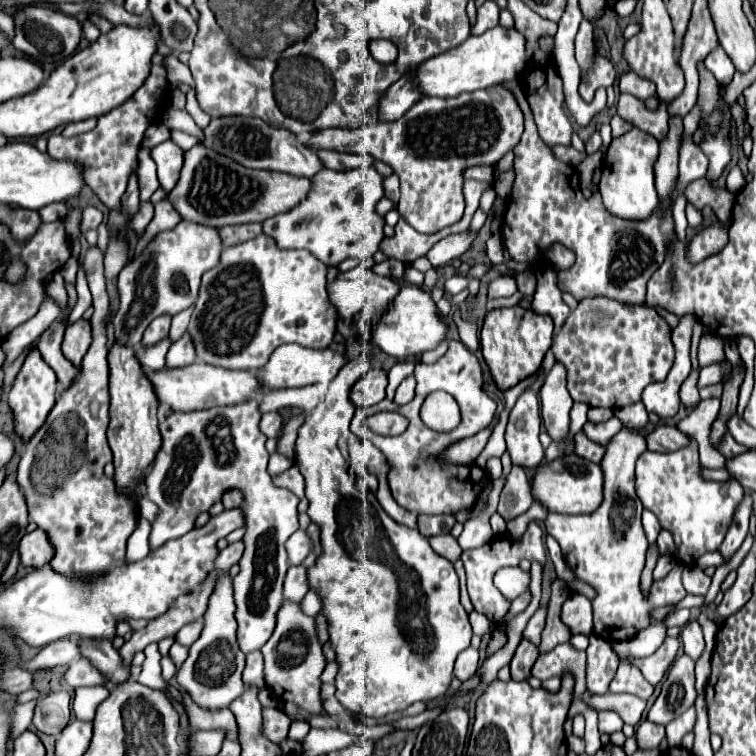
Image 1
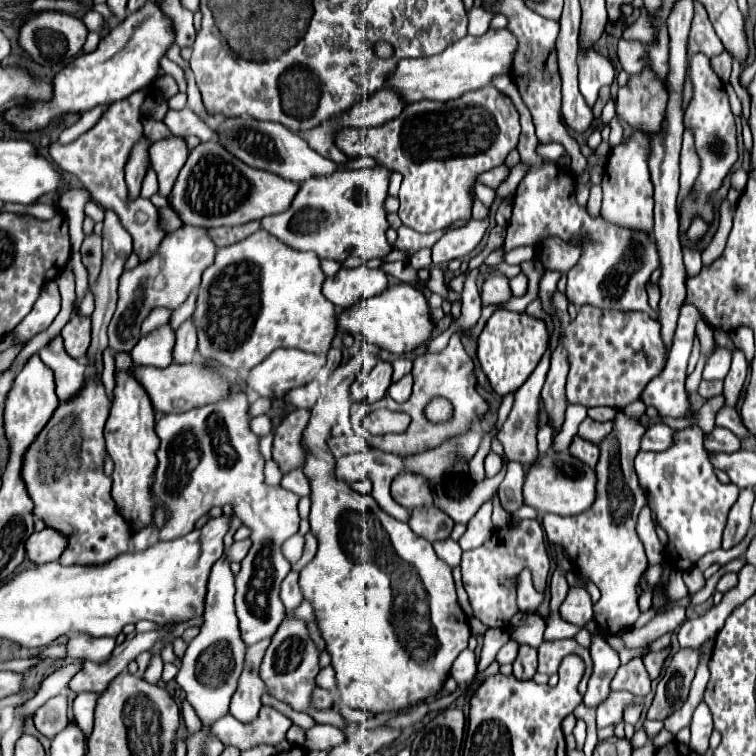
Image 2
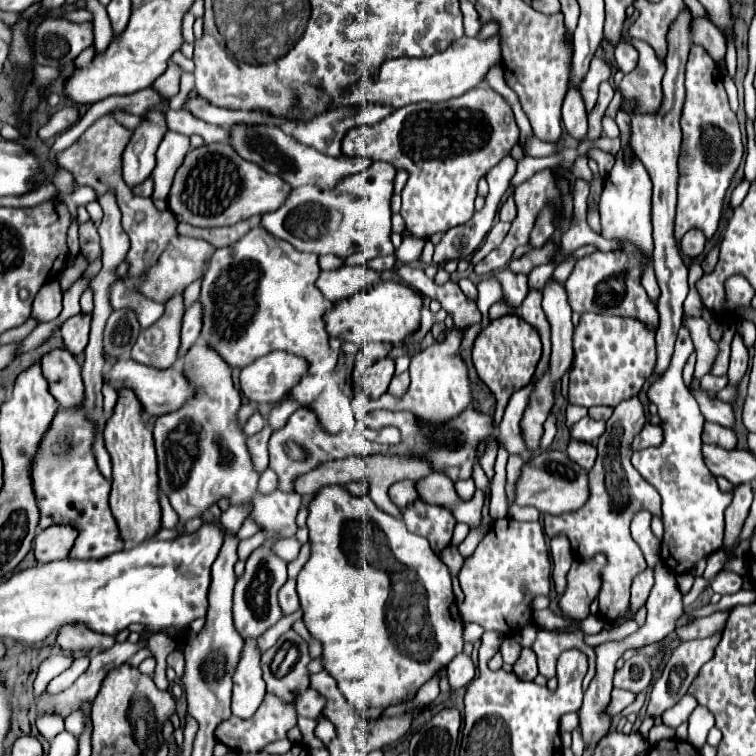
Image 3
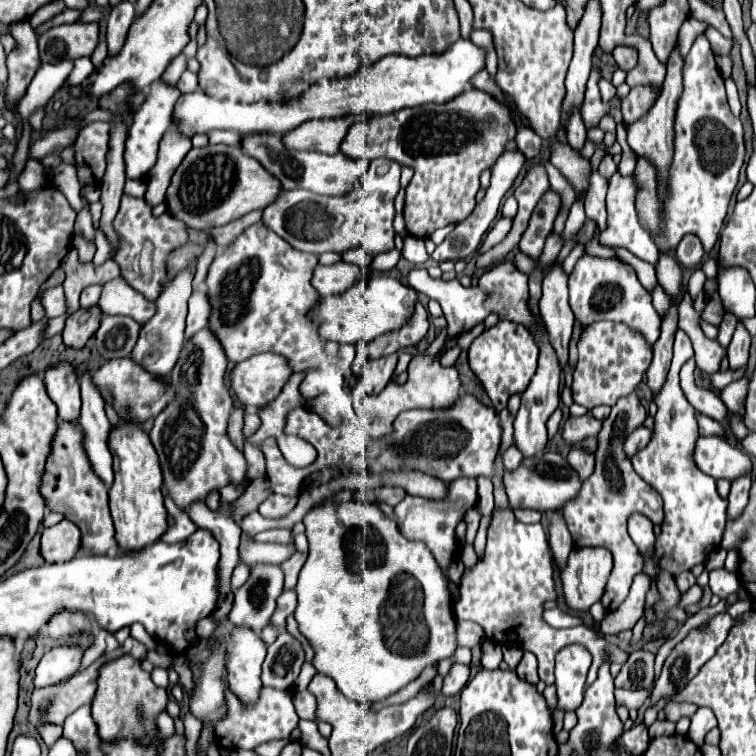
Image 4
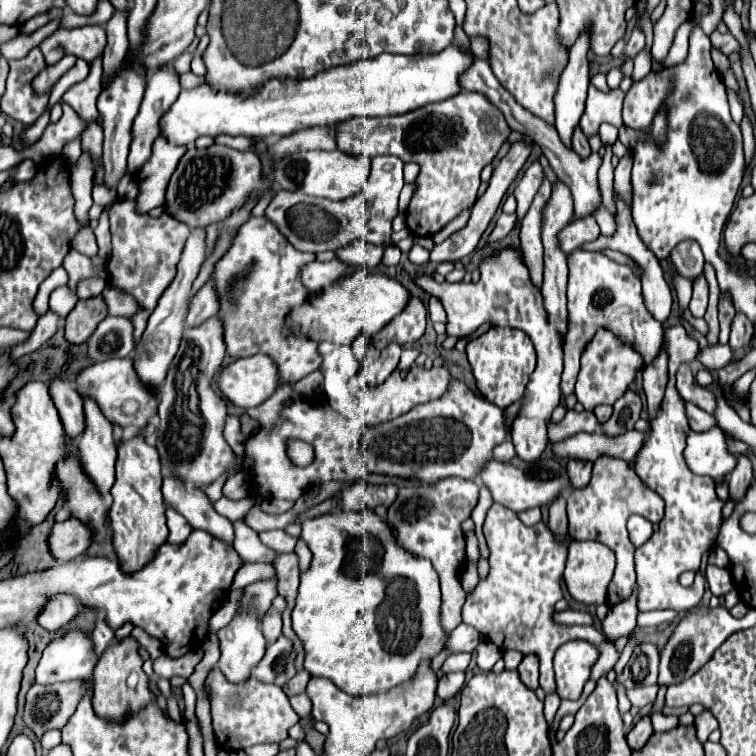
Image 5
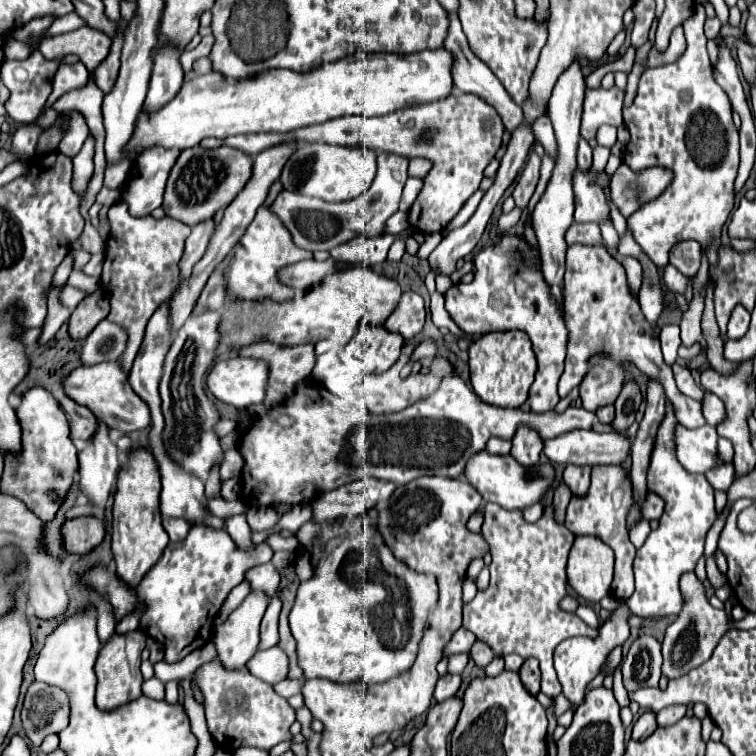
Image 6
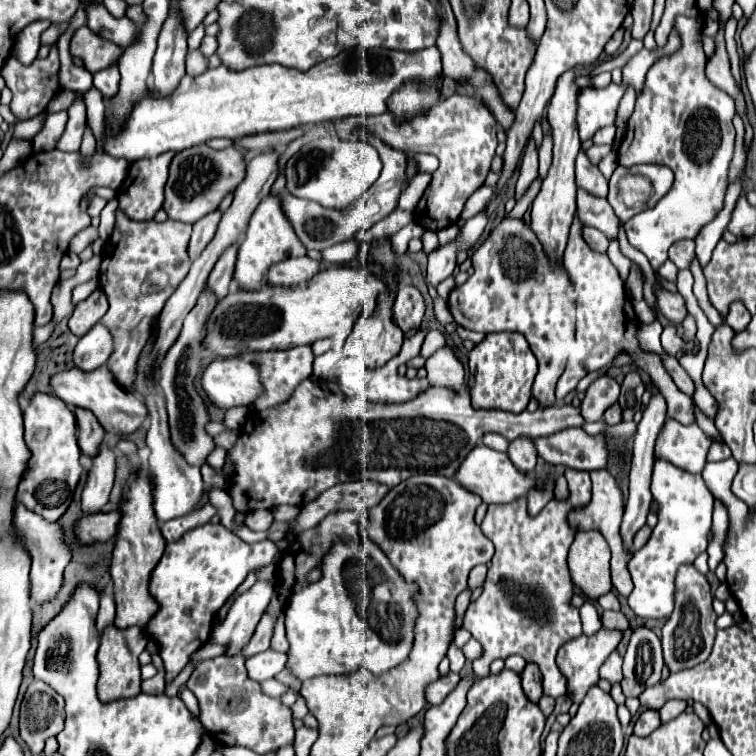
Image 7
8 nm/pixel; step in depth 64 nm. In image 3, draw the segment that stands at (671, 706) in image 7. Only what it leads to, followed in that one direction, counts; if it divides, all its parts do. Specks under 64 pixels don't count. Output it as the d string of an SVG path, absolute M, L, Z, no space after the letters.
M658 724L658 726L652 726L650 728L650 734L648 734L650 746L654 746L656 742L660 742L664 738L674 738L674 728L670 728L666 724Z

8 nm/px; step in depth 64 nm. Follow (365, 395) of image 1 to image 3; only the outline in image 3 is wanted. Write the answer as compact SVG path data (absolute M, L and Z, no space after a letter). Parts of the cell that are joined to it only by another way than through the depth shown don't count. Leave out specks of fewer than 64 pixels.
M392 358L378 360L366 370L364 380L362 380L362 388L368 388L370 396L378 398L380 394L384 394L388 390L392 376L394 376L394 360Z

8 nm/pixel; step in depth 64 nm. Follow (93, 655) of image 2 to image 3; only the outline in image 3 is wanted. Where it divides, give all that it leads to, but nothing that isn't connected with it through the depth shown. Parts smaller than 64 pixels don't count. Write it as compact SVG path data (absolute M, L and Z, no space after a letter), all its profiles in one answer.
M60 626L56 630L56 642L64 652L102 652L114 644L114 638L96 634L88 626Z

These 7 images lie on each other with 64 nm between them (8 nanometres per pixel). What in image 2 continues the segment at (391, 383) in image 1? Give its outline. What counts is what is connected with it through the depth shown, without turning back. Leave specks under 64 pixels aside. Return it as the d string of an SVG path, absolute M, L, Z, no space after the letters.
M398 358L398 360L394 361L394 376L392 376L392 382L396 382L396 380L400 380L404 374L411 373L412 370L412 360L408 360L408 358Z

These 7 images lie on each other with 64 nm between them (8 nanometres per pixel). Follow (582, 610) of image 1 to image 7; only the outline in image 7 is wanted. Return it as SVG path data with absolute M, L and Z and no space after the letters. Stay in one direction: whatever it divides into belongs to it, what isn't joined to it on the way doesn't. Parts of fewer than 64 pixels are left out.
M588 530L576 534L568 552L568 566L574 584L588 598L610 592L610 550L600 532Z

